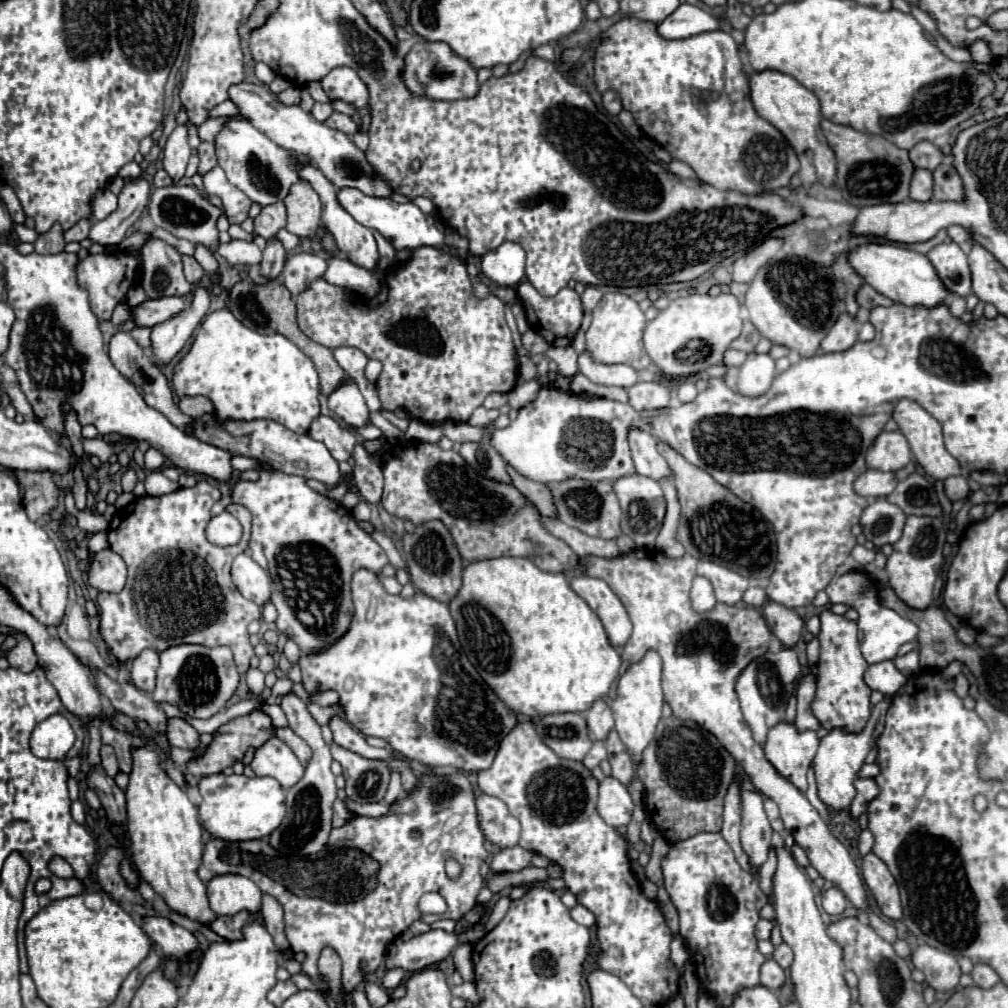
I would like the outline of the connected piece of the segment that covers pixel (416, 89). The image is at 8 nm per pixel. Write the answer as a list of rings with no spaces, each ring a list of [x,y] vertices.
[[[416,41],[412,49],[404,57],[404,69],[402,69],[402,81],[408,87],[408,91],[416,97],[428,97],[428,99],[468,99],[478,93],[478,79],[476,69],[460,55],[452,51],[448,43],[442,41]]]

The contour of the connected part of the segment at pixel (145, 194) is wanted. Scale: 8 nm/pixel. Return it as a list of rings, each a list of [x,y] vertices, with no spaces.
[[[142,177],[128,181],[118,195],[118,209],[92,225],[90,239],[100,245],[118,245],[148,205],[150,191],[152,185]]]

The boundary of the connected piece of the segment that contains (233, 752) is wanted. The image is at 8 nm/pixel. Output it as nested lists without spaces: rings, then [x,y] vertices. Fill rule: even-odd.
[[[252,711],[250,715],[244,715],[244,717],[236,717],[232,719],[230,723],[222,725],[216,733],[214,733],[214,741],[208,745],[206,753],[202,755],[202,759],[194,759],[186,765],[186,781],[196,787],[198,781],[204,777],[204,775],[212,775],[212,773],[220,773],[224,771],[226,767],[232,767],[234,761],[240,761],[246,753],[248,747],[260,747],[262,743],[266,743],[270,737],[274,735],[274,725],[270,721],[270,717],[264,713],[264,711]]]

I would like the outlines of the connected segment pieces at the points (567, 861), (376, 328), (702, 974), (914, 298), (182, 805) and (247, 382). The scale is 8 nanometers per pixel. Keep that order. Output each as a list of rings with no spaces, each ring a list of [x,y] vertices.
[[[520,721],[516,727],[502,739],[498,755],[490,769],[478,773],[478,787],[486,795],[502,799],[510,813],[520,819],[522,835],[520,847],[540,853],[562,867],[566,887],[576,895],[578,903],[588,907],[598,915],[598,941],[602,947],[598,965],[600,969],[616,975],[626,983],[626,987],[642,1001],[644,1007],[666,1005],[678,993],[678,973],[670,959],[670,939],[672,933],[666,925],[666,919],[660,907],[646,899],[636,879],[630,871],[628,859],[628,841],[622,839],[614,827],[606,825],[596,813],[598,801],[598,781],[592,777],[592,771],[586,769],[580,761],[562,759],[542,743],[532,721]]]
[[[418,247],[414,249],[414,255],[412,255],[412,261],[406,263],[404,267],[398,267],[388,279],[386,283],[382,285],[382,291],[370,299],[370,301],[364,301],[364,303],[356,303],[344,289],[340,287],[334,287],[330,285],[328,281],[324,279],[318,279],[314,281],[306,291],[302,291],[296,299],[298,303],[298,325],[300,329],[316,343],[328,347],[328,349],[336,349],[336,347],[342,347],[342,345],[350,345],[350,347],[358,347],[360,351],[364,351],[370,359],[378,359],[382,361],[384,369],[376,381],[376,389],[378,389],[378,397],[380,397],[380,403],[382,403],[382,409],[384,411],[394,411],[398,407],[404,407],[408,411],[410,417],[414,419],[420,419],[420,421],[426,421],[426,423],[446,423],[446,421],[456,421],[456,423],[466,423],[468,417],[472,415],[472,411],[484,403],[486,395],[490,393],[508,393],[514,389],[516,385],[516,371],[518,371],[518,357],[516,357],[516,349],[514,349],[514,341],[512,341],[512,333],[506,325],[506,319],[504,319],[504,303],[496,297],[496,295],[488,295],[484,299],[476,297],[474,295],[474,287],[470,283],[470,277],[466,273],[466,265],[456,259],[454,255],[438,249],[438,247]]]
[[[702,831],[690,839],[674,843],[670,847],[670,853],[662,861],[662,871],[664,887],[680,917],[680,935],[684,937],[688,953],[694,961],[694,969],[698,973],[702,989],[714,995],[718,1003],[732,1005],[734,993],[746,987],[760,985],[760,967],[766,957],[756,947],[754,927],[760,919],[760,909],[768,903],[768,897],[760,891],[756,877],[748,871],[742,871],[734,857],[734,851],[720,833]]]
[[[864,243],[848,251],[848,263],[870,287],[874,287],[878,293],[890,297],[896,303],[934,307],[948,297],[948,291],[944,289],[928,257],[912,249],[894,243]]]
[[[148,745],[132,749],[132,771],[126,787],[126,827],[130,835],[132,861],[170,909],[194,921],[210,923],[216,915],[208,907],[206,885],[196,875],[204,849],[198,809],[190,803],[186,791],[168,777],[162,765],[160,753]]]
[[[228,309],[206,315],[204,323],[196,331],[192,349],[176,365],[172,383],[174,383],[174,393],[178,397],[206,395],[214,403],[214,413],[220,421],[222,419],[244,419],[244,421],[272,419],[284,425],[286,429],[301,435],[309,430],[312,419],[320,415],[318,375],[312,361],[284,335],[278,333],[260,335],[244,327],[240,321],[236,321]]]

